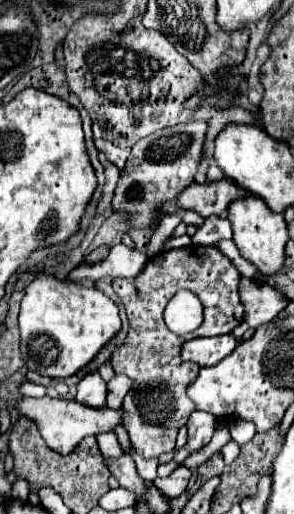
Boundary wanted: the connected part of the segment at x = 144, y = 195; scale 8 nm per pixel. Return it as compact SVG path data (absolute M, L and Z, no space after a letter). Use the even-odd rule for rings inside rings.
M188 121L176 127L160 129L132 147L132 155L120 173L120 181L112 199L112 207L128 215L130 227L148 227L154 217L160 217L158 207L164 201L174 201L176 195L186 189L196 175L202 159L202 145L206 139L208 123Z

